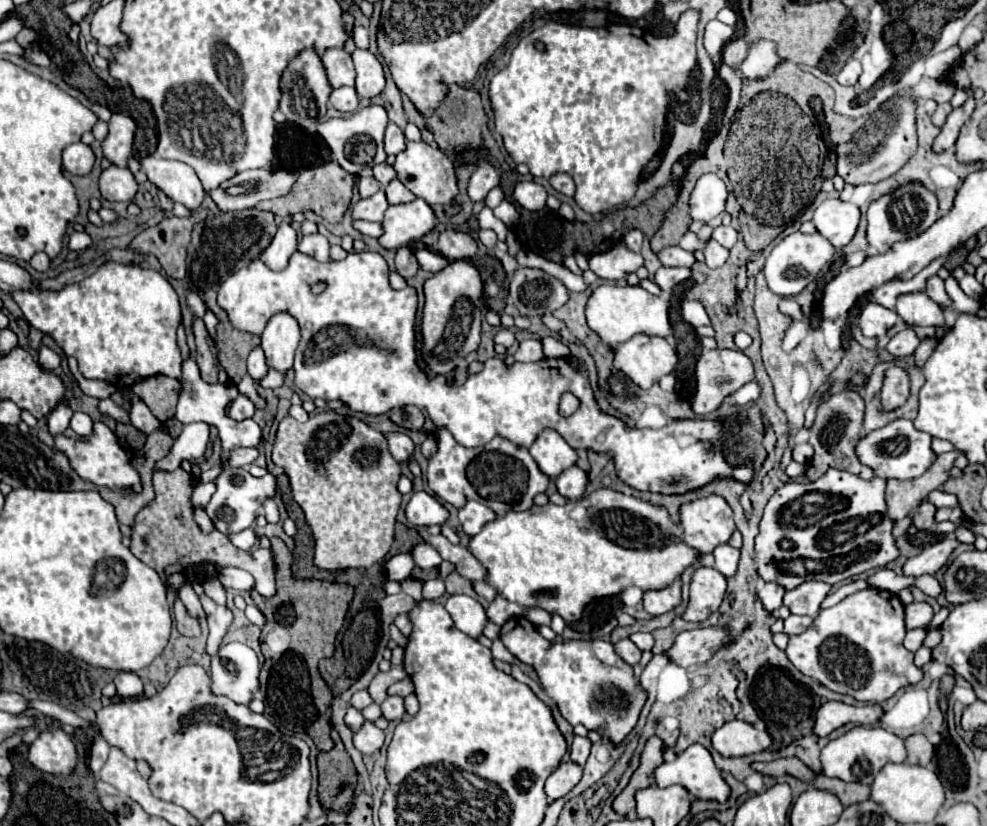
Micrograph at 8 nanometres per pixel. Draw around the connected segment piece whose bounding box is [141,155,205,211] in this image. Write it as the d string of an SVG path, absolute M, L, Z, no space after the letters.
M149 155L141 159L141 169L173 203L181 203L189 211L197 211L201 207L205 189L189 165Z

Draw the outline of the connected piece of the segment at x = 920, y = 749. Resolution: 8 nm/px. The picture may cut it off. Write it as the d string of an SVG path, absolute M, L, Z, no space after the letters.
M925 735L907 737L905 749L907 749L907 763L911 765L927 765L933 757L933 745L927 741Z

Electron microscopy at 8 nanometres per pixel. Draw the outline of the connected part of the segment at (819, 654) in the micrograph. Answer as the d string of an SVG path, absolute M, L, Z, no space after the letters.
M865 589L857 591L837 605L829 609L821 609L813 625L801 633L789 639L789 645L785 649L789 661L807 677L819 681L827 689L835 693L845 693L855 697L857 701L865 703L883 703L891 699L899 689L915 685L923 679L923 671L915 667L913 653L903 647L905 637L905 623L903 623L903 603L895 593L879 591L879 589Z

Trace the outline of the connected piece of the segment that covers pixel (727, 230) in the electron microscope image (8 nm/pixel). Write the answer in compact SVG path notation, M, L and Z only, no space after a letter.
M721 225L721 227L715 227L713 229L713 233L711 233L711 241L717 241L717 243L721 243L725 249L731 249L735 243L737 243L737 231L733 229L733 227L725 227L725 225Z

